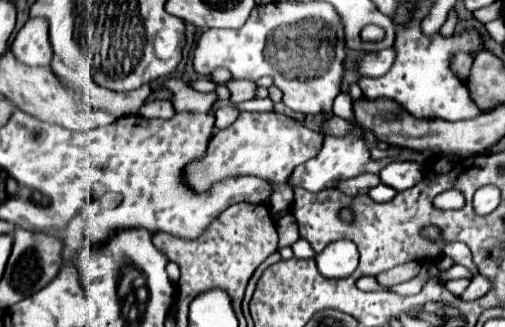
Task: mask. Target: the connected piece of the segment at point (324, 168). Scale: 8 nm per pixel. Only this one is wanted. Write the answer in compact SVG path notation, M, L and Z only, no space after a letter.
M353 132L337 138L337 136L325 136L325 142L323 142L323 148L319 150L319 154L315 158L311 158L309 162L303 162L301 166L297 166L289 178L289 186L301 186L309 192L319 192L319 190L325 190L325 188L331 188L331 186L337 186L341 180L347 180L347 178L355 178L359 174L365 174L365 172L371 172L371 174L377 174L385 164L389 164L391 160L417 160L417 162L423 162L431 156L431 152L411 152L411 150L405 150L401 152L399 158L389 158L389 160L373 160L371 154L369 154L369 148L365 144L363 138L355 136Z

